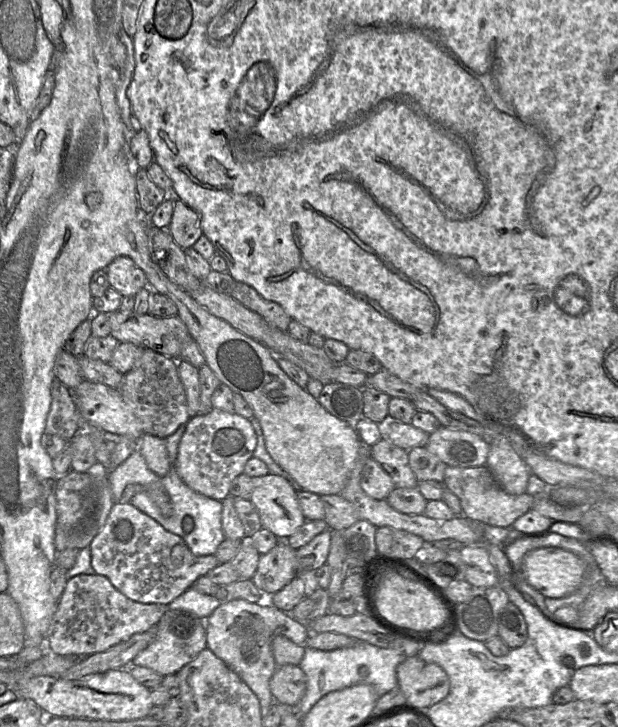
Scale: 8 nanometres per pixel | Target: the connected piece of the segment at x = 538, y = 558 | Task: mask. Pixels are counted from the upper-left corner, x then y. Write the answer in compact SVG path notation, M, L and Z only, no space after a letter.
M546 547L529 551L522 563L527 583L547 598L564 598L582 583L585 563L572 552Z

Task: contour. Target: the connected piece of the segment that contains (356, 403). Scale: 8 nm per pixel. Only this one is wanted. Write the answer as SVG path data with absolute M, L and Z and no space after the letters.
M330 382L324 385L317 400L326 411L350 425L363 418L362 387Z

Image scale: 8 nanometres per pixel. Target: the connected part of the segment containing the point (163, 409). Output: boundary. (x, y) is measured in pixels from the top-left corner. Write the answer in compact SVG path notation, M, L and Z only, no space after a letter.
M144 348L133 368L123 375L118 390L131 406L144 434L165 439L189 421L186 392L179 378L177 364L175 359Z

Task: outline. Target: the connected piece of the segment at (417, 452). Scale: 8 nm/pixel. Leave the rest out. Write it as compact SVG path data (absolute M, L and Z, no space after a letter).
M415 447L408 451L409 465L418 482L433 480L443 484L448 465L426 447Z

